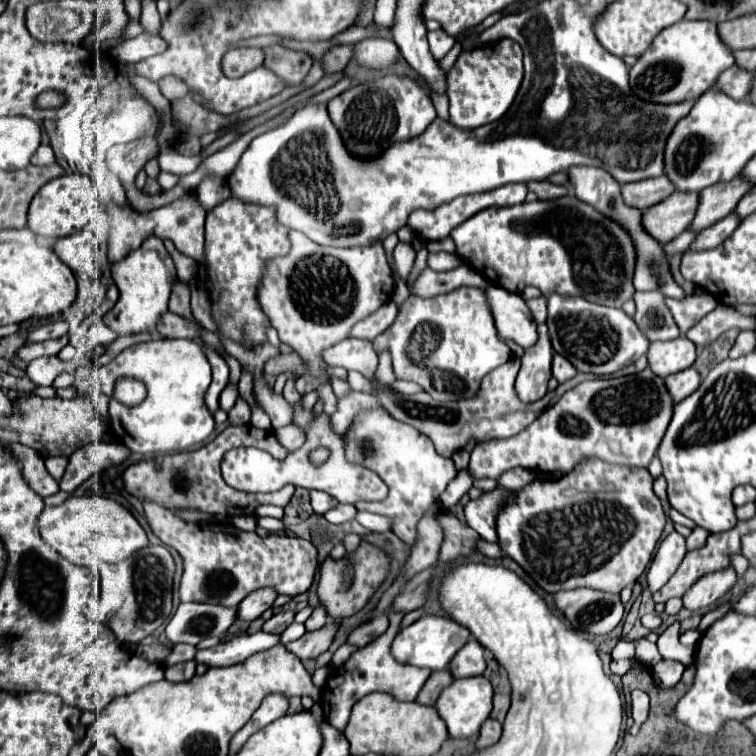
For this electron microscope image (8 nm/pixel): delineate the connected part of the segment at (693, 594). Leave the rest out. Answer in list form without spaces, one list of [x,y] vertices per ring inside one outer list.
[[[730,565],[730,569],[718,569],[718,573],[706,573],[706,577],[700,577],[684,595],[682,603],[690,611],[698,611],[702,607],[708,607],[716,603],[724,593],[736,583],[736,571]]]

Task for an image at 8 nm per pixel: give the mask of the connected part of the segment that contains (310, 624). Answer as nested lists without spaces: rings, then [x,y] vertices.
[[[320,603],[320,605],[314,609],[314,613],[310,615],[310,619],[308,619],[304,625],[306,625],[308,631],[314,631],[314,629],[320,629],[322,625],[326,625],[326,621],[328,621],[328,613],[326,613],[324,605]]]

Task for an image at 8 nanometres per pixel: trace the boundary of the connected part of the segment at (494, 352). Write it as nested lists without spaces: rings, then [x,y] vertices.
[[[458,287],[434,299],[422,299],[422,297],[410,295],[400,305],[396,321],[382,335],[378,335],[372,341],[372,345],[376,353],[384,349],[390,351],[396,379],[418,383],[426,393],[430,393],[438,401],[458,401],[464,397],[474,397],[484,375],[504,365],[512,357],[512,351],[508,349],[508,345],[496,333],[494,319],[490,317],[490,307],[486,305],[486,293],[482,293],[482,289],[478,287]]]

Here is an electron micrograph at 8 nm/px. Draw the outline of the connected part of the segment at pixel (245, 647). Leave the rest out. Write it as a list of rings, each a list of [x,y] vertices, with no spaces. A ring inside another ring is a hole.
[[[258,631],[254,635],[238,635],[238,637],[232,637],[226,643],[218,643],[216,647],[198,651],[194,661],[202,663],[206,667],[236,665],[236,663],[244,661],[246,657],[250,657],[258,651],[264,651],[264,649],[278,645],[278,639],[280,639],[278,635],[264,633],[264,631]]]

